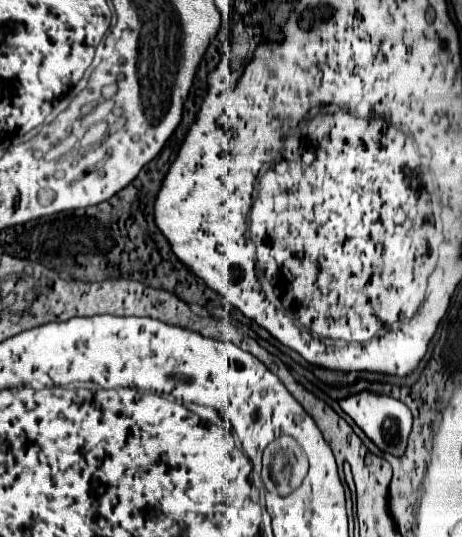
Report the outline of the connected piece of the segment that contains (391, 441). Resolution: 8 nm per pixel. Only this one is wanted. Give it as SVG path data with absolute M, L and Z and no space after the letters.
M361 393L355 397L347 397L347 399L339 401L339 405L383 453L403 457L405 447L407 447L407 439L411 433L411 425L413 425L413 415L407 405L403 405L401 401L397 401L393 397L373 395L373 393Z

